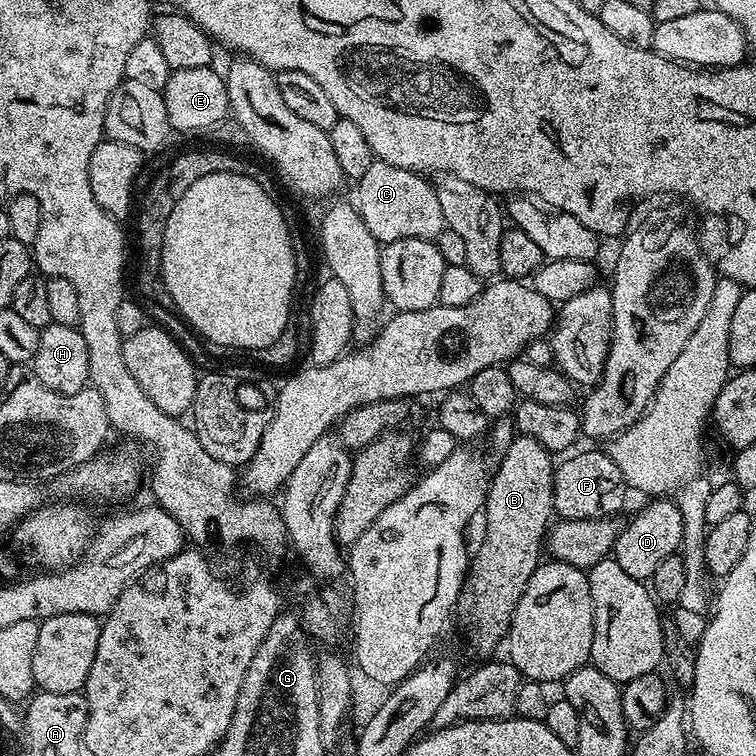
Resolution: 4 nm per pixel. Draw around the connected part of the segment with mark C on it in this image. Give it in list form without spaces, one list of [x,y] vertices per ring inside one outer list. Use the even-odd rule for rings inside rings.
[[[373,159],[372,165],[352,185],[350,203],[352,209],[366,222],[366,230],[374,234],[381,245],[398,238],[422,238],[435,241],[436,235],[444,229],[442,206],[438,202],[438,191],[427,184],[418,172],[390,166],[390,162]]]

